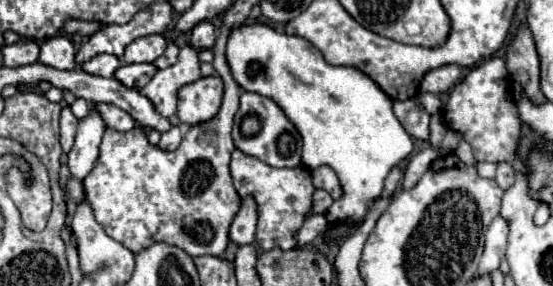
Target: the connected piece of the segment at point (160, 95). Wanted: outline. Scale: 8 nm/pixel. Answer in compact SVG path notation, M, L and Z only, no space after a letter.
M185 45L179 51L177 63L167 69L159 69L139 93L153 103L159 115L171 119L177 111L177 91L197 79L201 79L197 51L191 45Z

